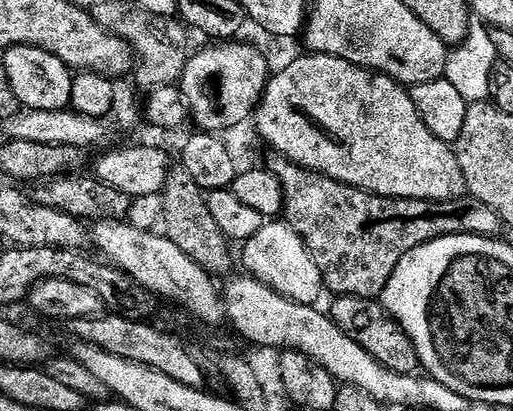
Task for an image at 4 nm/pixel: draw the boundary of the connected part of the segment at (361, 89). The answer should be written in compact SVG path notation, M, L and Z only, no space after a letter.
M322 55L306 56L297 58L268 80L257 105L258 136L295 161L291 163L296 166L374 196L426 203L449 200L455 189L451 180L457 177L452 150L424 124L410 92L390 79L376 79L348 61Z

